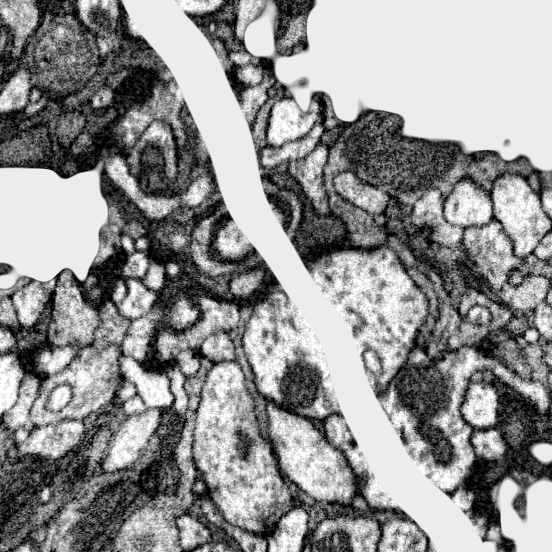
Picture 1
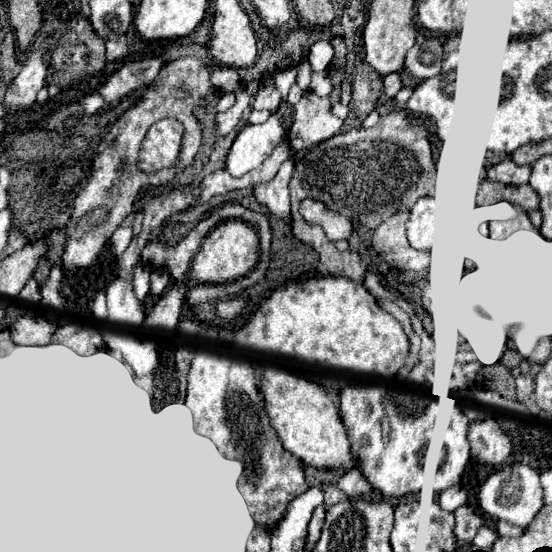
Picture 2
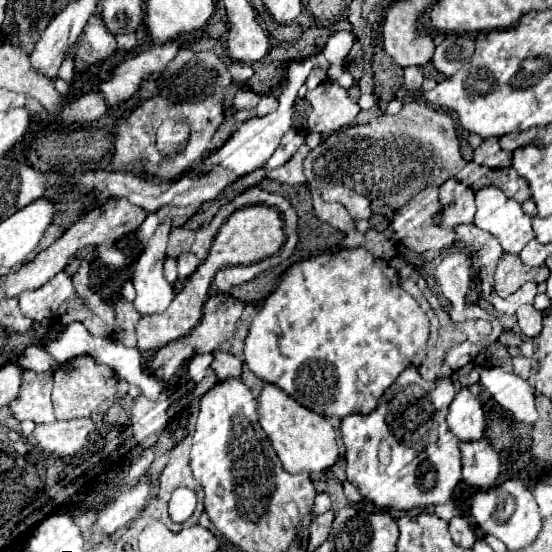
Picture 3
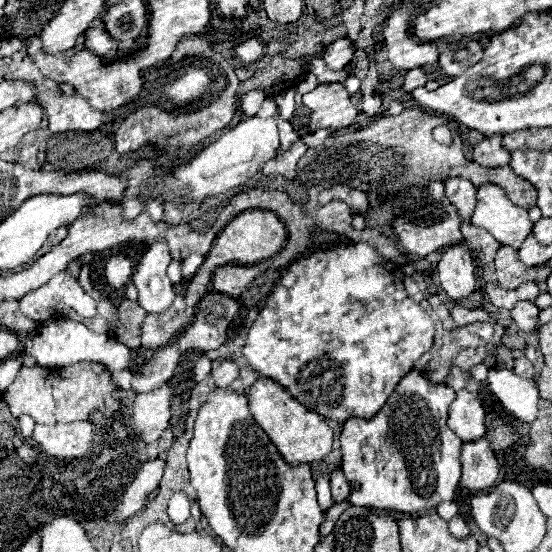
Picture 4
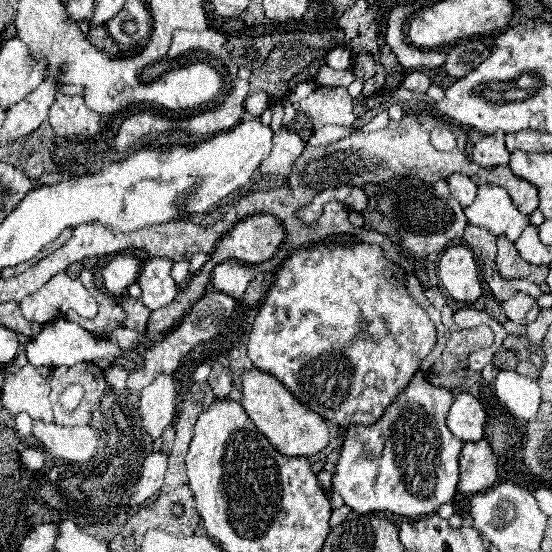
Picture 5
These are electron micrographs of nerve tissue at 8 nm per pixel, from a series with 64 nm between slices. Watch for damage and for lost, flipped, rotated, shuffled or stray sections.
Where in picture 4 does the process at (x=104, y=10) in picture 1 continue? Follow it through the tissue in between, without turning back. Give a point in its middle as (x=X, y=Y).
(x=125, y=20)

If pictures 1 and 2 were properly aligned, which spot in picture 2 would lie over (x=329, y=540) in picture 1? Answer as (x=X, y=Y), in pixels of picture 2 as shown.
(x=339, y=524)

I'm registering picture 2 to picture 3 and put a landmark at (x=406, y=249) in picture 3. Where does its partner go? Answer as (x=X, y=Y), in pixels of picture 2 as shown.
(x=387, y=269)

